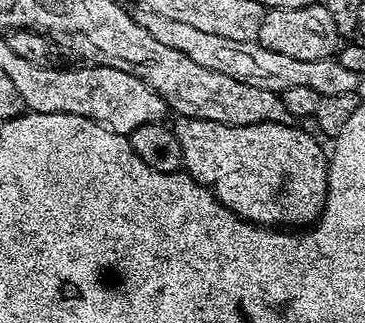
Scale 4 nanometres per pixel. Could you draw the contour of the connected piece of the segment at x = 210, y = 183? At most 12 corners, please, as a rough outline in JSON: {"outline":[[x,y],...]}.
{"outline":[[183,115],[186,170],[245,221],[318,218],[328,154],[283,121]]}

